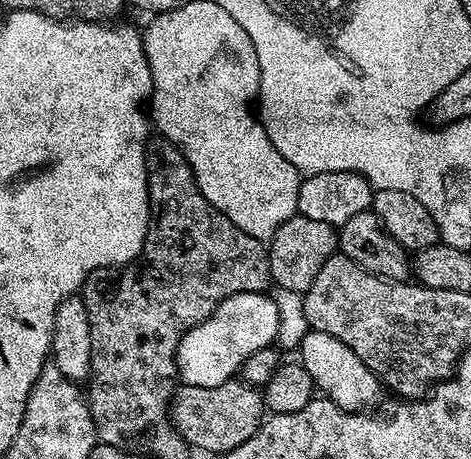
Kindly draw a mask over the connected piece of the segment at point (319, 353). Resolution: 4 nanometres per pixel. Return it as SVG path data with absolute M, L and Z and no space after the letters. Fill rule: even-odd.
M308 329L302 336L298 347L298 361L310 372L312 385L321 395L327 396L331 402L345 412L360 412L365 408L372 408L380 398L382 383L342 340L330 336L326 332Z

